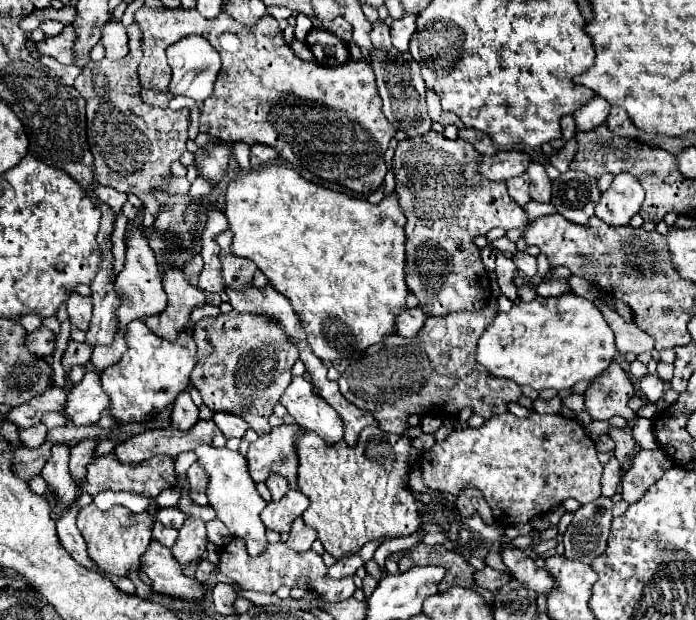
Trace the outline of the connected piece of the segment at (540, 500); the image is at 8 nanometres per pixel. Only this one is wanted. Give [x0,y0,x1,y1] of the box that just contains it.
[421,412,603,526]

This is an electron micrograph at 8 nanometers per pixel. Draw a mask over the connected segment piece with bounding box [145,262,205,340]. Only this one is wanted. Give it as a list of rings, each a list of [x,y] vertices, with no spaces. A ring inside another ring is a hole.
[[[171,262],[165,264],[163,290],[167,294],[167,308],[161,314],[145,318],[145,324],[161,338],[175,340],[177,332],[187,328],[189,314],[195,306],[205,304],[205,296],[199,288],[191,286],[185,274]]]

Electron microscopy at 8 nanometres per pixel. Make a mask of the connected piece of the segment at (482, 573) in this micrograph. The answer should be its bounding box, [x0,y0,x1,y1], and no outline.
[475,566,511,592]

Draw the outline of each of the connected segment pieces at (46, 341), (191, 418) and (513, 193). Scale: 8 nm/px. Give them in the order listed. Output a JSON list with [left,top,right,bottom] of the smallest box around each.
[[27,326,55,358],[171,392,199,430],[507,174,531,208]]

